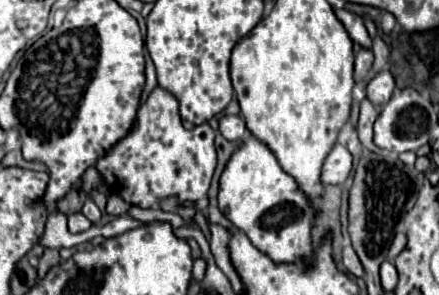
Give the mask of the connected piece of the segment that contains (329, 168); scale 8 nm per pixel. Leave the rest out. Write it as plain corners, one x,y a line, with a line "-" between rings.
335,145
331,153
327,155
323,163
323,173
321,173
321,183
323,185
341,185
349,177
353,167
351,153
343,145

